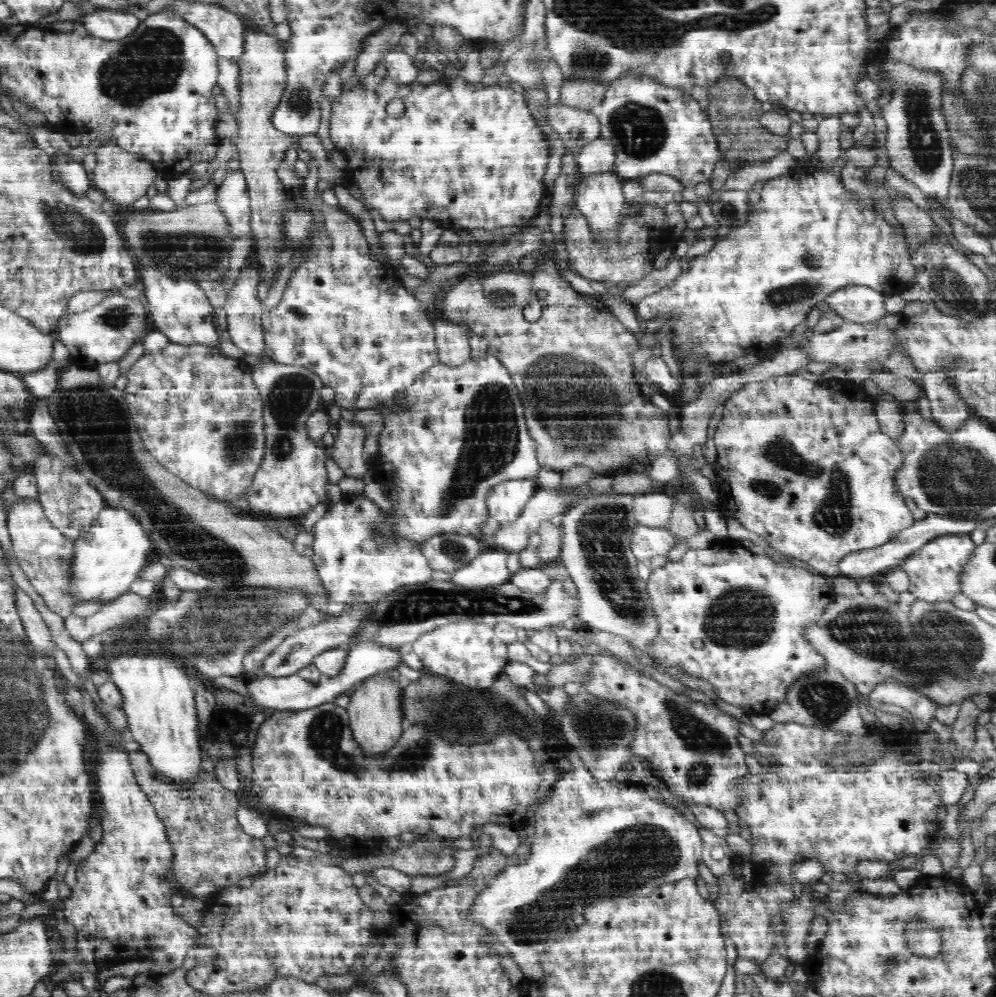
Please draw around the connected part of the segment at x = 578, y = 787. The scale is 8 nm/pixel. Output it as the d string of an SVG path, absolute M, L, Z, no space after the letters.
M574 750L569 752L569 760L573 764L571 771L563 773L558 779L558 782L549 785L549 796L544 798L535 811L535 833L533 836L533 843L531 844L531 852L524 864L506 865L490 882L485 889L482 889L477 897L473 900L469 908L469 918L476 924L487 928L494 939L500 944L508 948L509 955L514 957L515 962L518 964L520 970L523 972L525 978L536 979L536 981L544 981L545 974L540 964L541 954L548 950L548 947L556 942L558 939L568 936L568 925L574 922L576 914L583 914L587 906L592 902L600 900L613 899L616 897L643 897L648 896L658 886L666 884L667 882L676 882L677 880L684 880L684 878L694 878L699 881L702 887L702 882L698 874L698 864L702 861L703 840L698 829L698 824L692 823L686 819L686 816L681 814L679 810L671 808L656 799L650 798L644 788L640 787L637 782L618 782L616 779L610 781L603 781L597 779L590 773L582 764L578 753Z

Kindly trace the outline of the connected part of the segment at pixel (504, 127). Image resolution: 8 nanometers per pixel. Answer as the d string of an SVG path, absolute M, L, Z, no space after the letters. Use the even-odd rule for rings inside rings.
M374 72L358 78L353 76L344 84L342 94L338 98L330 99L332 103L332 115L330 118L329 135L334 147L344 153L348 159L348 165L344 169L346 178L343 182L352 190L353 194L364 204L365 209L369 212L374 210L378 212L382 218L388 222L396 220L407 222L411 216L419 216L422 219L434 219L438 223L441 220L446 222L446 226L450 230L458 231L459 229L470 230L472 228L482 228L482 230L494 230L494 228L502 228L503 226L522 226L537 216L540 206L540 200L548 193L544 185L544 173L548 164L550 152L550 143L546 139L546 135L542 133L541 127L532 117L530 108L527 106L525 96L514 92L510 87L502 88L502 86L493 85L485 86L481 82L468 83L451 79L450 84L436 82L427 86L421 85L416 80L410 85L396 85L389 77L376 76ZM390 100L402 100L404 103L404 114L400 118L391 118L386 112L386 106L390 104Z

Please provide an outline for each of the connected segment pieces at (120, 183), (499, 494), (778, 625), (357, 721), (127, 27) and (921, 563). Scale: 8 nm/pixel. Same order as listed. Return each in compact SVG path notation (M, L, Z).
M106 142L94 150L96 166L93 171L92 187L101 190L106 200L112 204L132 205L147 194L148 188L154 184L157 170L155 165L141 159L136 153L122 150L119 146Z
M532 478L496 484L486 498L489 516L496 519L500 526L515 522L537 489L538 485Z
M731 541L704 548L704 550L690 549L684 554L682 560L678 560L678 562L668 561L662 568L652 570L650 578L647 580L647 592L651 597L656 619L658 619L658 636L652 642L652 646L648 648L648 652L654 656L654 660L672 664L672 668L678 666L681 670L688 670L687 674L689 676L704 679L704 681L712 683L714 691L716 691L716 698L746 710L748 715L769 714L774 710L774 706L784 702L784 696L790 690L792 682L803 678L804 674L811 674L828 667L824 655L820 655L816 651L816 647L810 641L804 639L804 628L806 628L806 624L814 624L814 622L820 620L820 616L824 614L828 604L836 598L836 595L833 592L829 577L812 573L804 565L802 567L784 568L771 558L768 558L768 556L749 552L744 546L741 546L740 541Z
M374 674L356 685L356 690L349 696L347 706L349 727L354 740L368 755L381 755L390 750L400 738L405 729L404 713L402 713L402 685L398 680L382 678Z
M96 10L80 21L81 31L100 42L120 41L134 33L141 22L135 15L117 10Z
M946 534L938 536L924 544L919 550L901 564L901 570L908 574L909 592L916 595L917 600L925 602L951 601L954 596L962 593L960 577L964 566L969 562L977 548L969 534Z

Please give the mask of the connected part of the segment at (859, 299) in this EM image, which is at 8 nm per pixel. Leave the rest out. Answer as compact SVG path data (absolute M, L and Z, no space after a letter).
M850 284L836 290L825 298L829 308L836 311L844 320L856 324L868 324L882 318L887 312L884 309L884 295L868 286Z

